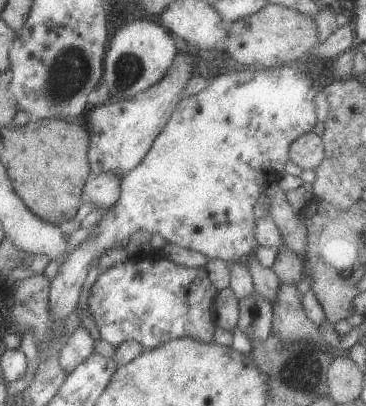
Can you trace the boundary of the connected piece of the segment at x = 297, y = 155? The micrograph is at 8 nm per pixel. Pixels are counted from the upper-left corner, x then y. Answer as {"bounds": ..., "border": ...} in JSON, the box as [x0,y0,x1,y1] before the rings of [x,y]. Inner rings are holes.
{"bounds":[292,132,327,170],"border":[[[314,132],[303,135],[292,147],[292,162],[303,170],[318,170],[327,157],[323,137]]]}

